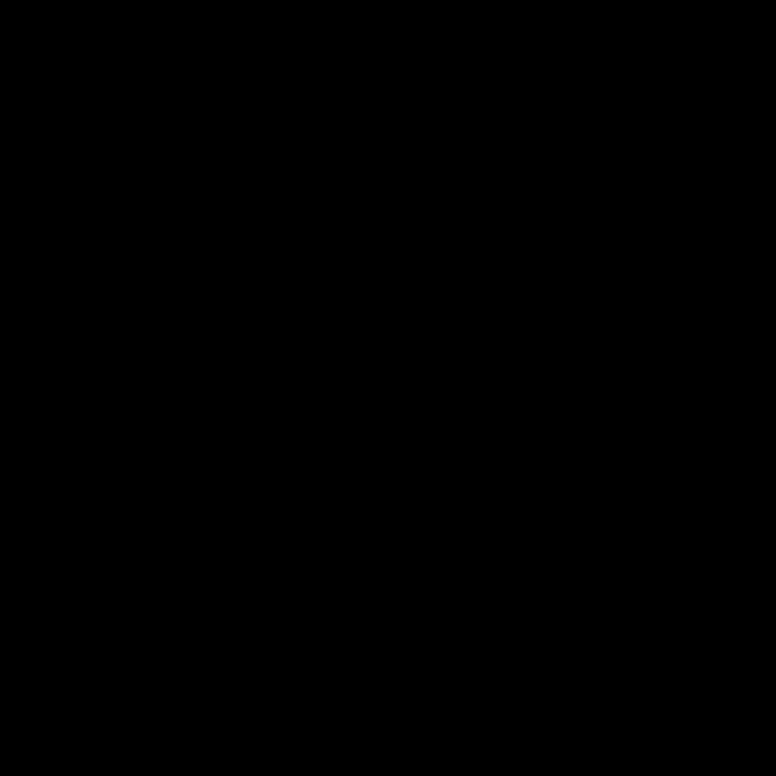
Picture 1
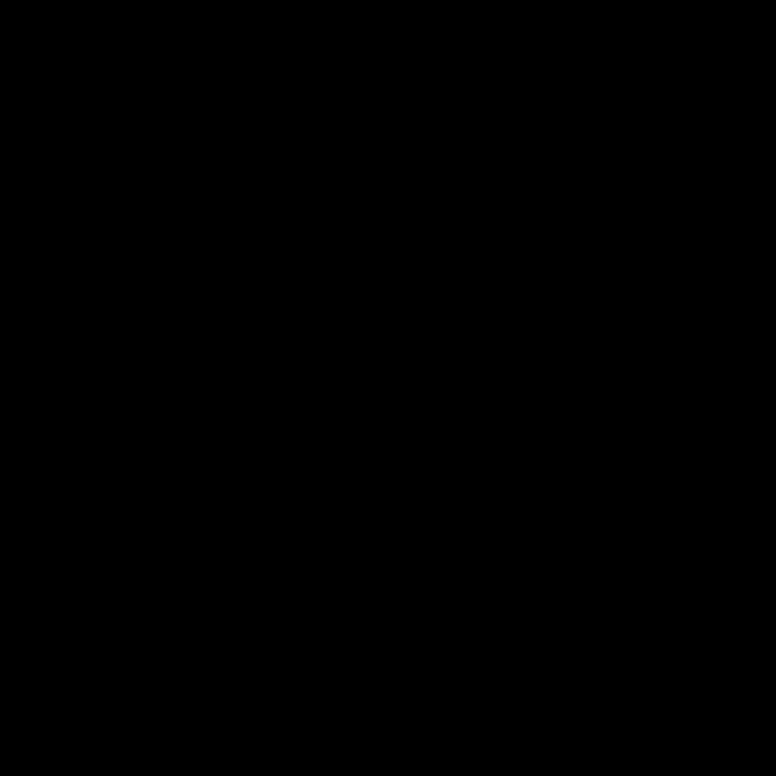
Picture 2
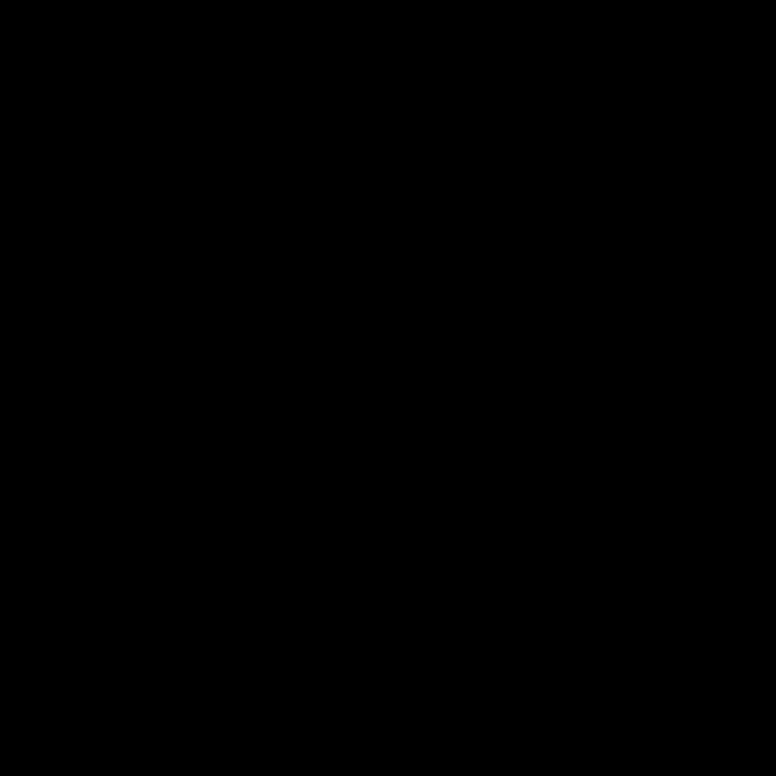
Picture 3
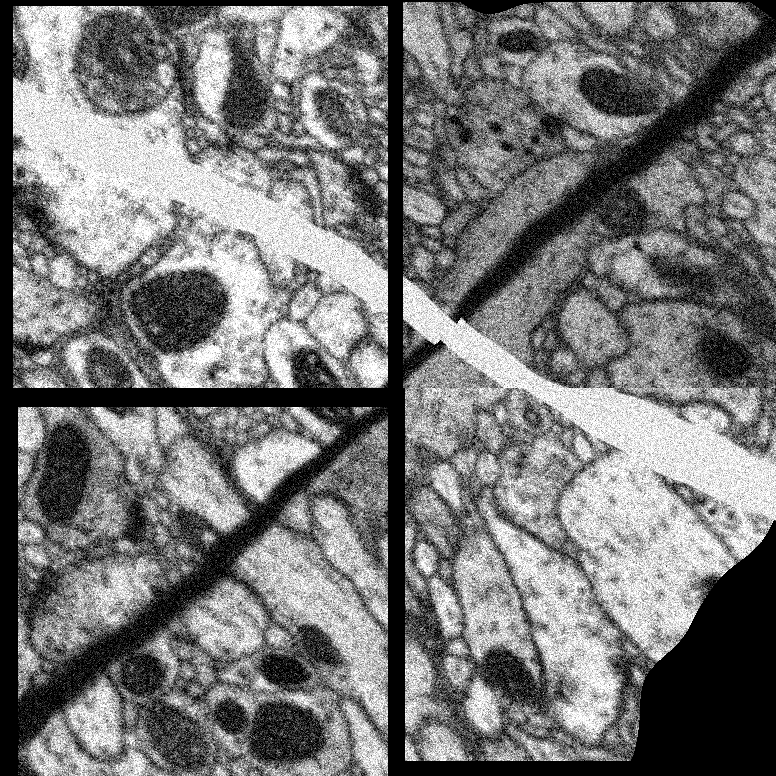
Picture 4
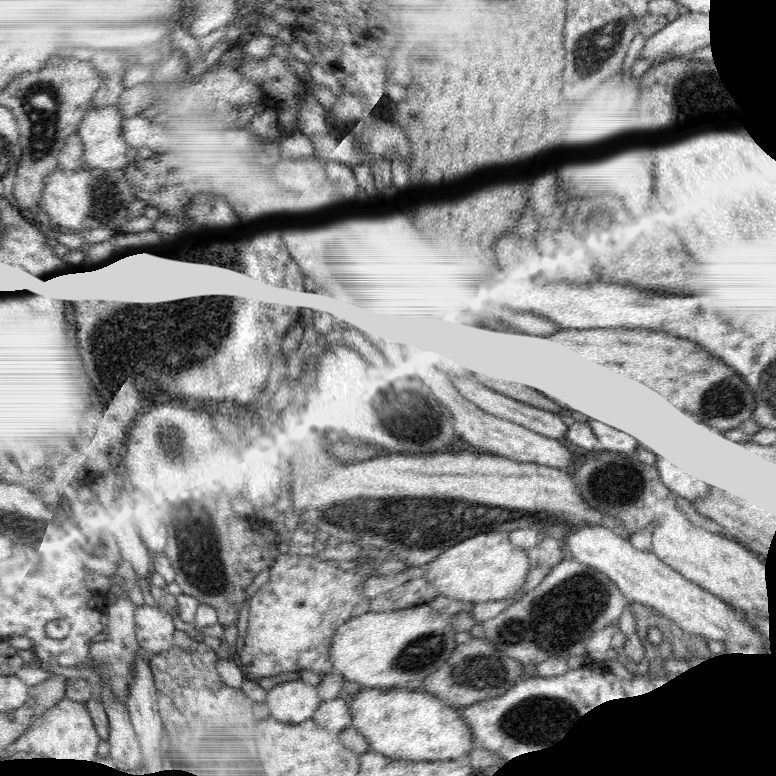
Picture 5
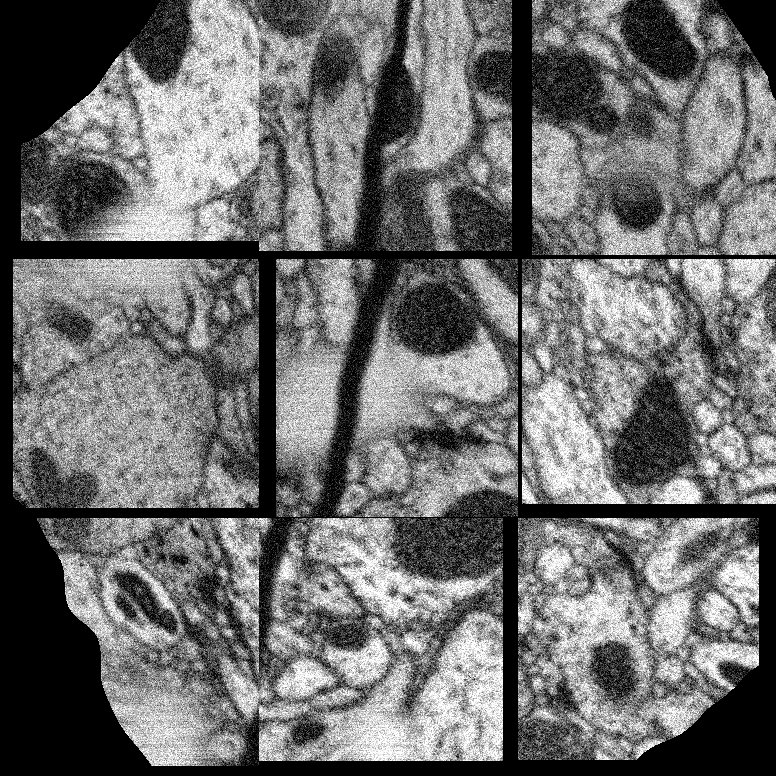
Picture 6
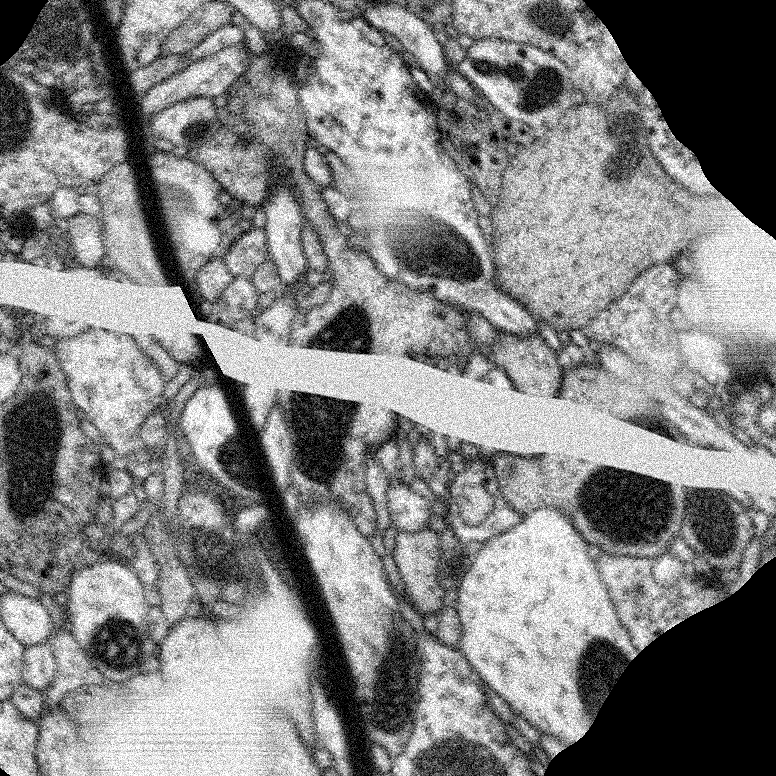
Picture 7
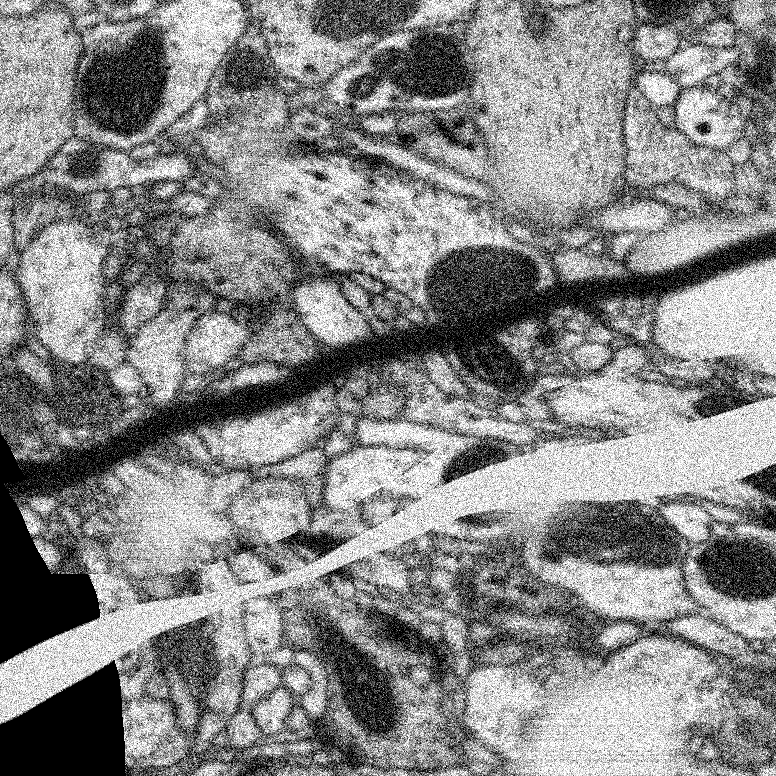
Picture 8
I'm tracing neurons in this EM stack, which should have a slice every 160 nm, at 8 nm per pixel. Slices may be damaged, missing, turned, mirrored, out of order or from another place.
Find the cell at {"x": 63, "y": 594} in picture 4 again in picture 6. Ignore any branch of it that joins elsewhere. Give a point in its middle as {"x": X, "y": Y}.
{"x": 636, "y": 318}

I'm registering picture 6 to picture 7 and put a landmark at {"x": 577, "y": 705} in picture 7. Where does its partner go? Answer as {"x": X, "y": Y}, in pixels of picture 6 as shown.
{"x": 204, "y": 32}

